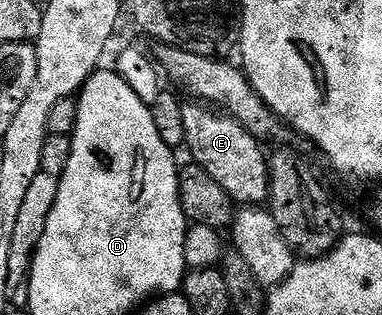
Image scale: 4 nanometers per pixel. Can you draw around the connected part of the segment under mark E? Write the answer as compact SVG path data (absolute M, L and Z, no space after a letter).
M201 102L183 103L183 126L187 130L185 148L190 152L192 163L198 164L215 182L230 195L237 206L261 206L269 198L270 157L261 149L262 141L253 136L237 119Z

